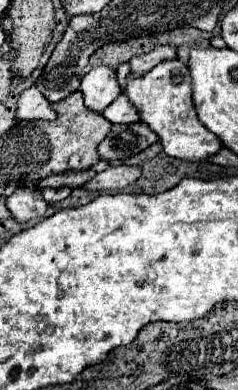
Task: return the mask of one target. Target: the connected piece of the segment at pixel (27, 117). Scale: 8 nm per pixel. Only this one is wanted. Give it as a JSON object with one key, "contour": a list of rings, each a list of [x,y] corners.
{"contour":[[[29,87],[21,93],[17,101],[17,119],[19,121],[33,121],[33,119],[55,119],[55,111],[51,103],[39,93],[37,87]]]}

